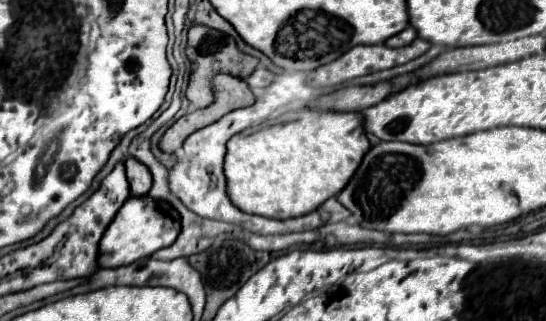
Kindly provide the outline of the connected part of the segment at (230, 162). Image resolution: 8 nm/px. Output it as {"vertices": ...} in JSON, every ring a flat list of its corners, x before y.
{"vertices":[[298,108,292,114,302,114,302,118,266,126,254,134,236,134,228,140,228,152,224,162,224,172,228,178,228,196,244,212,266,216,266,218,292,218,316,210,326,198,338,194,356,168,360,166,364,154,370,150,368,136,364,132,364,114,362,112,324,112]]}

